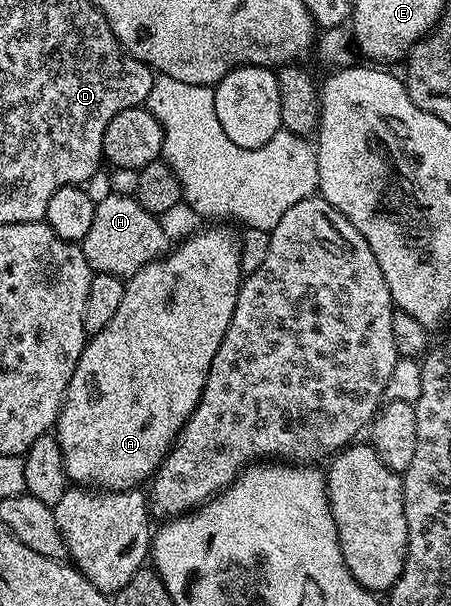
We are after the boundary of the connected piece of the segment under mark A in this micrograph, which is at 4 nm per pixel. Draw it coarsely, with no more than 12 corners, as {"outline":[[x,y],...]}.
{"outline":[[225,223],[125,281],[55,436],[70,482],[144,486],[243,280]]}

